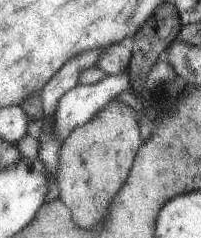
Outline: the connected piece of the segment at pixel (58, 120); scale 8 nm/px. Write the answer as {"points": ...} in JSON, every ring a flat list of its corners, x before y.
{"points":[[126,69,116,76,105,76,98,84,81,84,69,90,59,100,54,113,54,132,65,141,80,125,98,115,116,95,129,85]]}

